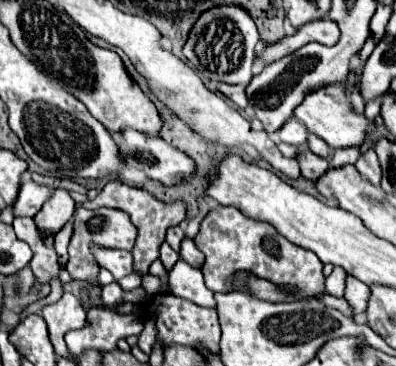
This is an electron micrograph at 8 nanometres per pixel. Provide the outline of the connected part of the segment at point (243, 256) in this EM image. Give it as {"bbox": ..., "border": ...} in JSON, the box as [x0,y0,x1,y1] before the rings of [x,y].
{"bbox":[193,206,324,296],"border":[[[218,206],[210,210],[193,240],[205,256],[201,271],[206,286],[212,292],[234,290],[230,286],[230,276],[236,270],[250,270],[252,274],[268,278],[278,286],[288,286],[288,284],[302,286],[302,296],[318,296],[324,292],[322,262],[314,252],[308,252],[288,242],[284,236],[280,236],[280,232],[276,232],[276,228],[272,228],[272,224],[248,218],[238,208]]]}

